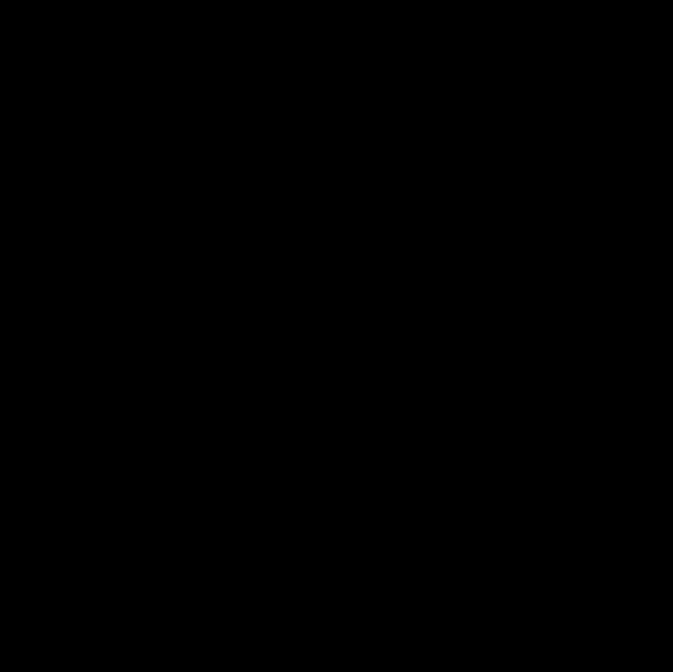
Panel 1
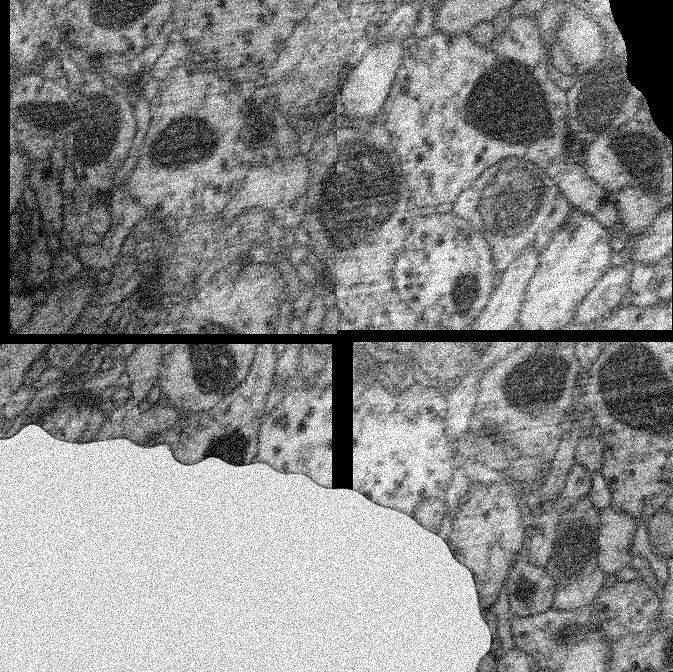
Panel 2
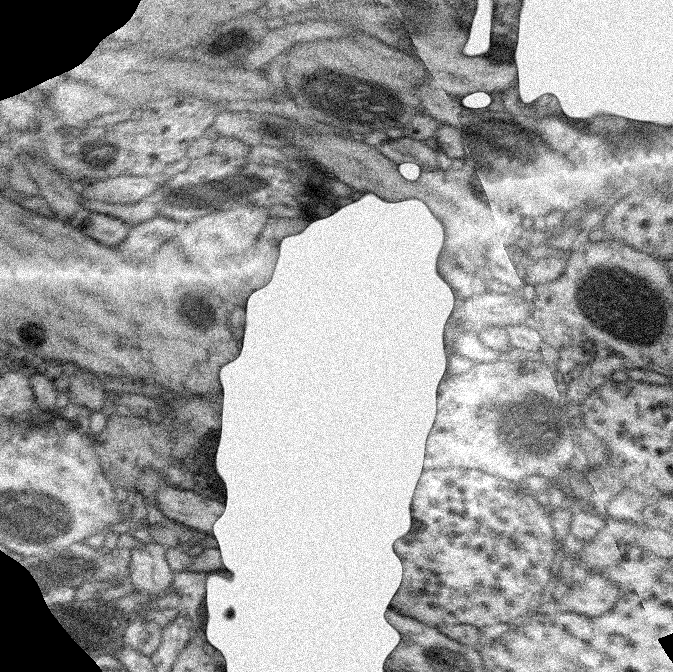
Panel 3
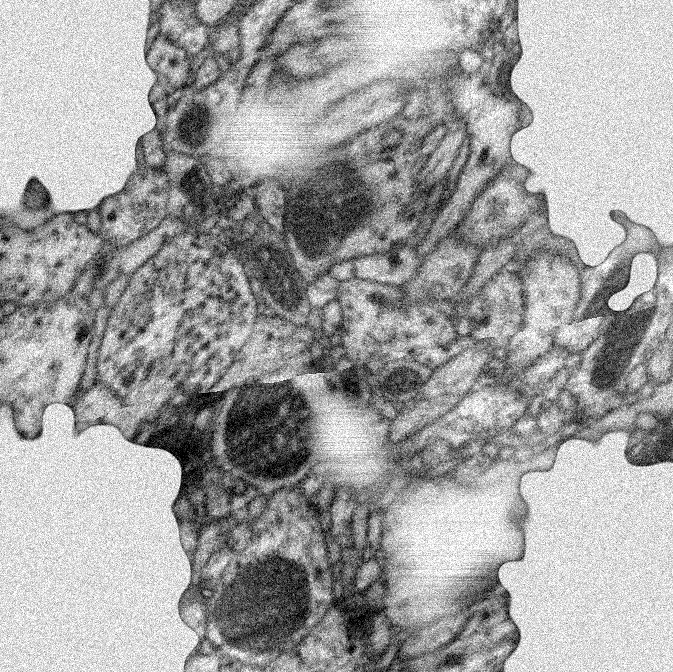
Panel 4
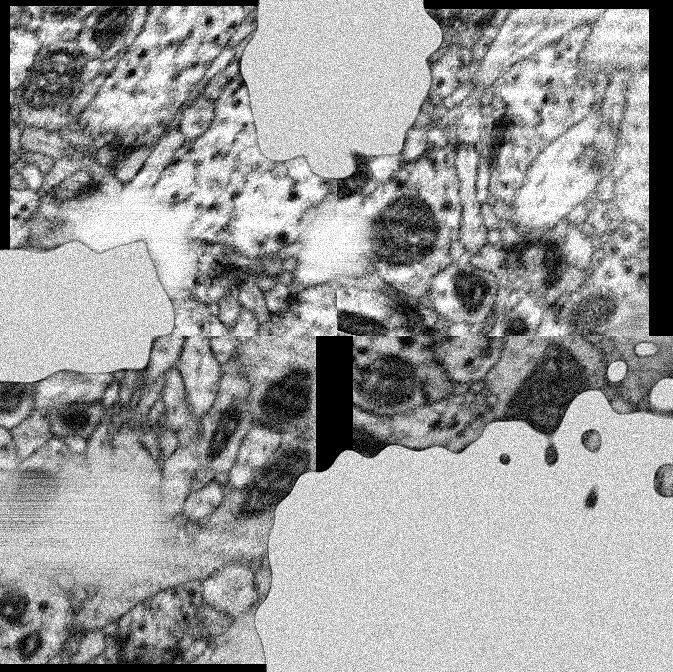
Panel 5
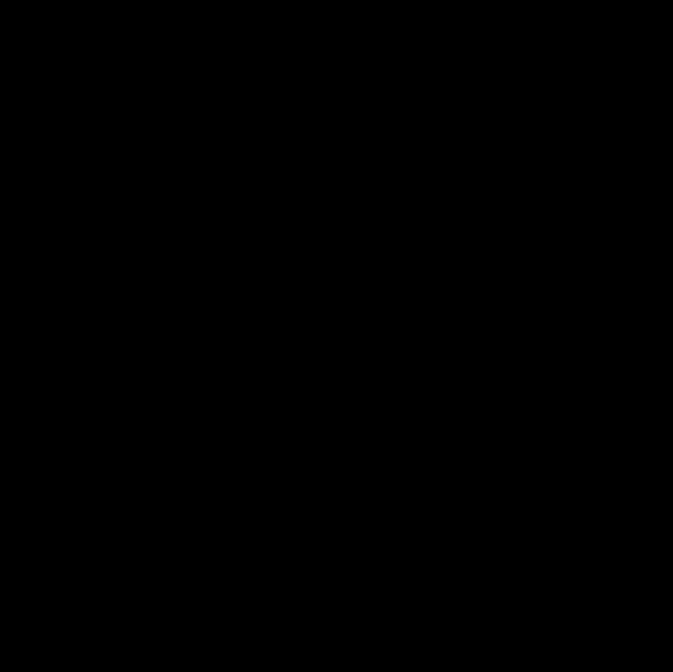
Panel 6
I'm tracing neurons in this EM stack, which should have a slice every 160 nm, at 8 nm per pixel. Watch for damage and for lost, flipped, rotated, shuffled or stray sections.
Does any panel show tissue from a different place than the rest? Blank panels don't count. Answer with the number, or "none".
none

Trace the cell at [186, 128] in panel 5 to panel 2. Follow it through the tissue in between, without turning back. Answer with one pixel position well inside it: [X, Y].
[428, 516]

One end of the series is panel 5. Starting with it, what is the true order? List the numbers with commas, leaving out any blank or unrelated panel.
5, 2, 4, 3

